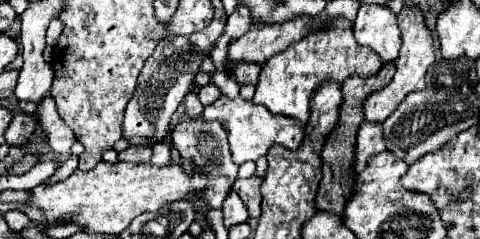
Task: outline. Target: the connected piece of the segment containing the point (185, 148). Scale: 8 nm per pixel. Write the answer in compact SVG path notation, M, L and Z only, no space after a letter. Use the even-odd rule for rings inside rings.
M186 116L174 126L170 136L172 136L172 144L178 148L186 166L190 168L190 162L194 162L194 168L198 168L200 172L206 172L206 176L208 176L208 190L202 196L202 200L198 200L200 212L206 214L208 206L222 208L222 202L224 202L226 194L232 190L232 184L238 174L238 166L232 162L226 130L222 128L222 124L208 122L208 120L192 120Z

